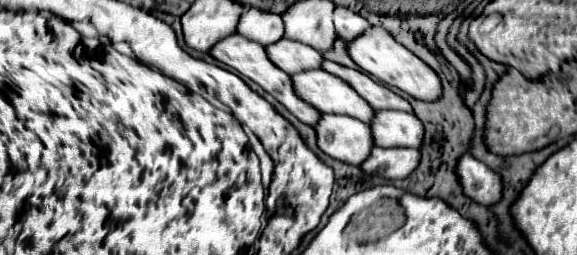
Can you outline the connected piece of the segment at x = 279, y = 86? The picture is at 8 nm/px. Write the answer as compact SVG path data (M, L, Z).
M236 33L236 35L220 41L216 47L212 47L210 55L212 55L214 59L218 59L220 63L232 67L232 69L238 71L240 75L244 75L244 77L252 79L254 83L258 83L264 91L268 91L268 93L270 93L272 97L276 97L282 105L286 105L300 121L304 121L304 123L308 123L308 125L312 125L312 127L320 121L322 113L320 113L316 107L312 107L310 103L306 103L302 97L296 95L292 77L268 59L268 53L266 53L266 47L264 47L264 45L260 45L260 43L256 43L256 41L250 41L250 39L246 39L246 37L242 37L242 35Z

